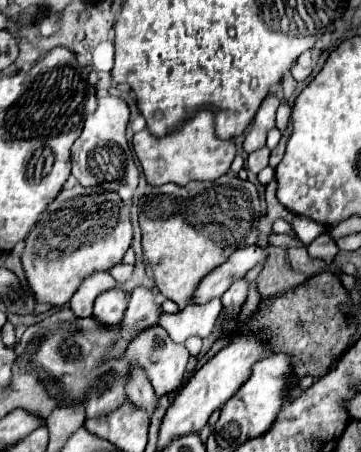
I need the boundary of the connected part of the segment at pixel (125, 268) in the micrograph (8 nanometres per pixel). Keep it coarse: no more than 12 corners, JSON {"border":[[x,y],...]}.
{"border":[[133,265],[111,267],[111,277],[121,285],[131,277]]}

